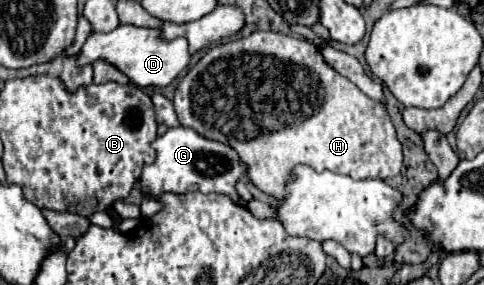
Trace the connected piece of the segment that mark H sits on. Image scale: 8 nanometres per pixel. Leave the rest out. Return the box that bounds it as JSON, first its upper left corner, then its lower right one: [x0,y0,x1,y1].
[173,32,403,200]

